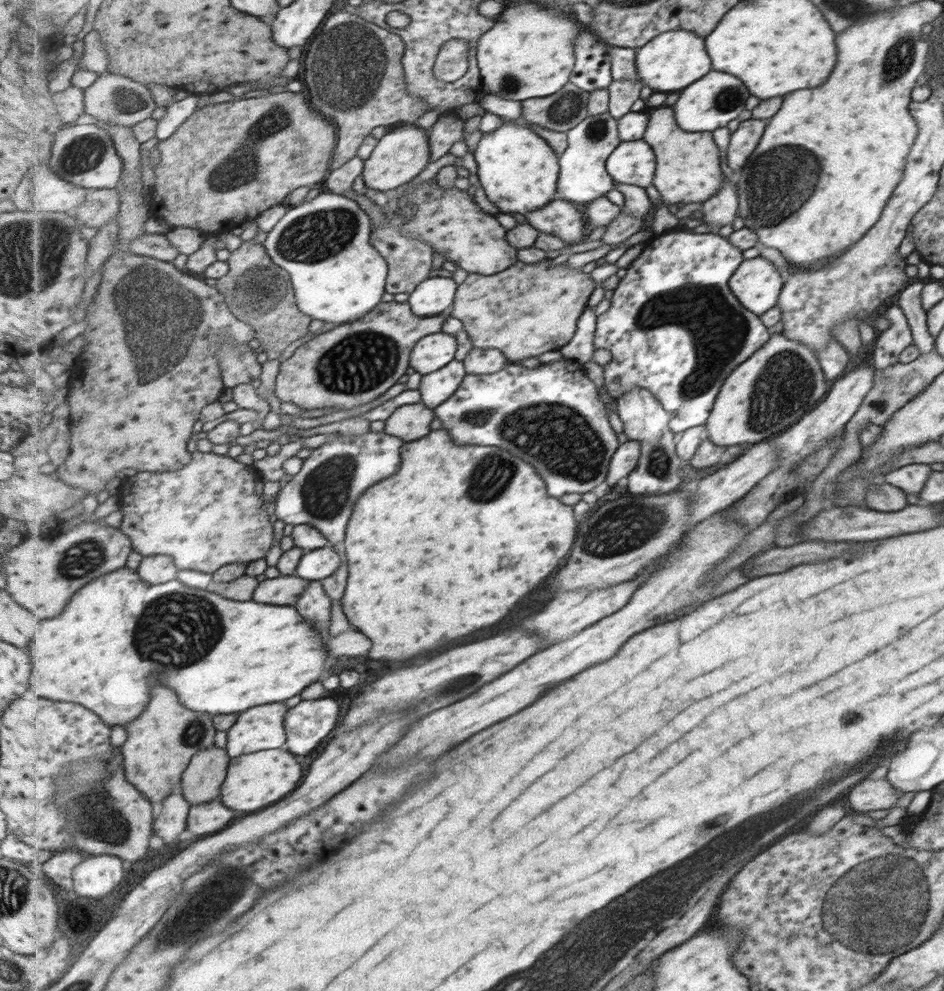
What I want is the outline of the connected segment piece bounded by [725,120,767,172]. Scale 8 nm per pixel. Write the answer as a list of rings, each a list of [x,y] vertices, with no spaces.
[[[743,120],[735,132],[731,134],[729,140],[729,148],[727,148],[727,166],[731,170],[739,170],[743,166],[743,162],[749,158],[749,154],[753,152],[755,144],[759,142],[759,136],[765,128],[767,120]]]

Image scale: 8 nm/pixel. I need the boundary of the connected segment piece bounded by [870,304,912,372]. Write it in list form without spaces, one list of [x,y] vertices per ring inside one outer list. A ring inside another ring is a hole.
[[[890,304],[884,312],[884,317],[890,322],[884,331],[876,333],[871,343],[871,362],[874,362],[875,371],[898,362],[899,353],[912,344],[912,335],[903,311],[897,304]]]

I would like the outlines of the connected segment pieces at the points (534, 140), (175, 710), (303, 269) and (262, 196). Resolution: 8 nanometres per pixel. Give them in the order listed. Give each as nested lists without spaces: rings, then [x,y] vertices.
[[[506,120],[495,132],[484,133],[479,141],[474,158],[477,164],[479,183],[488,200],[503,213],[518,212],[522,215],[542,209],[559,198],[559,155],[554,147],[539,136],[529,123]]]
[[[159,684],[153,688],[150,697],[147,710],[127,724],[128,736],[121,747],[121,754],[124,756],[126,778],[152,803],[160,806],[171,793],[181,789],[182,774],[190,765],[191,758],[215,744],[215,728],[209,714],[187,710],[172,688]]]
[[[329,191],[290,208],[276,227],[268,232],[263,245],[274,263],[291,276],[299,310],[313,320],[337,322],[337,324],[344,325],[370,314],[377,304],[381,304],[385,296],[389,264],[371,243],[373,231],[371,218],[361,210],[359,203]]]
[[[281,92],[281,94],[265,94],[265,96],[252,97],[247,99],[239,99],[237,102],[223,102],[205,105],[193,116],[190,116],[167,140],[160,141],[158,150],[160,158],[157,165],[150,171],[156,176],[154,184],[152,205],[155,216],[158,220],[165,220],[172,228],[176,227],[193,227],[205,232],[208,236],[220,236],[222,232],[235,230],[246,221],[257,218],[259,214],[263,214],[265,210],[269,210],[271,206],[281,205],[283,200],[293,192],[303,186],[312,186],[325,180],[325,172],[331,170],[330,163],[334,158],[334,152],[338,145],[337,125],[331,122],[326,115],[315,110],[303,94],[295,94],[295,92]]]

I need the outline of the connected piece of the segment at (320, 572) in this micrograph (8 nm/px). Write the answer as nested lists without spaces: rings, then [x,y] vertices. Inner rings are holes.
[[[332,545],[306,552],[299,563],[297,574],[309,581],[323,581],[337,572],[343,557]]]

